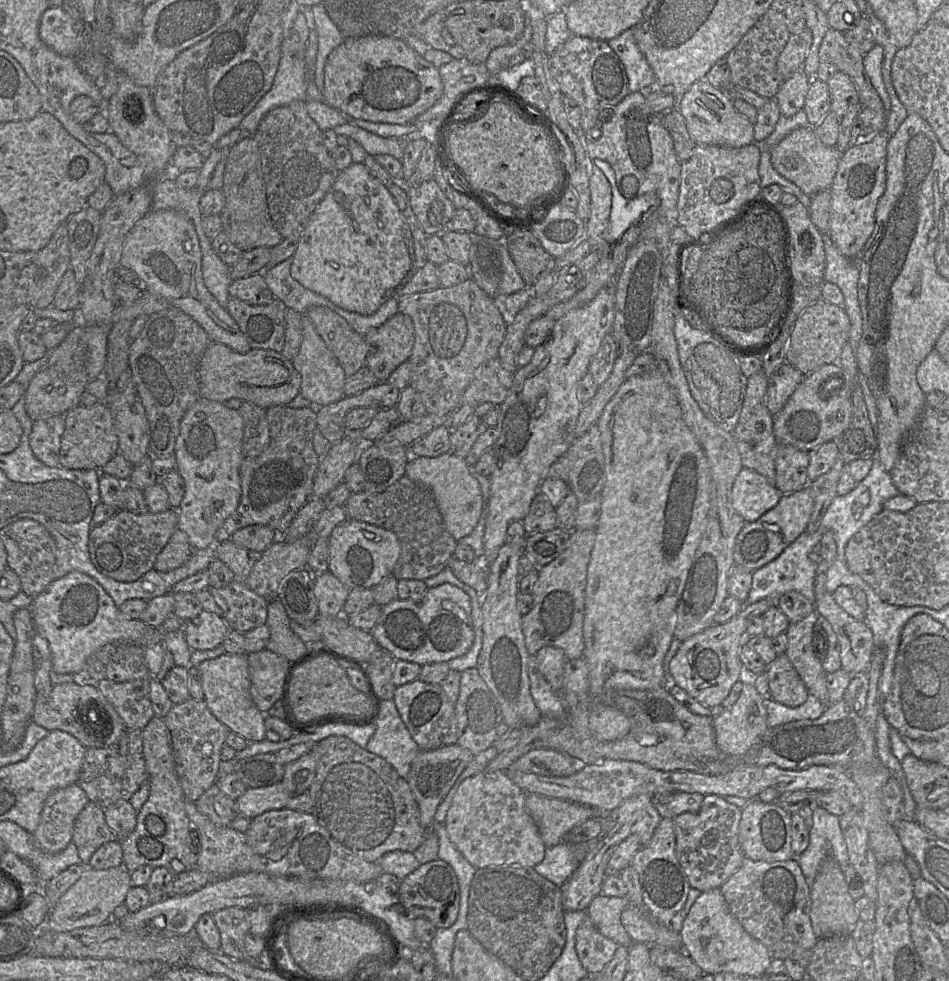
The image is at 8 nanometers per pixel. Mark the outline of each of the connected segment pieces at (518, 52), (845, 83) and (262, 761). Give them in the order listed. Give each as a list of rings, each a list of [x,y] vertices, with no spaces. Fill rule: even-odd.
[[[526,25],[523,35],[514,43],[493,49],[485,61],[491,76],[501,70],[522,63],[527,56],[531,56],[532,28]]]
[[[837,71],[828,80],[831,112],[842,118],[851,106],[859,103],[859,95],[851,78],[842,71]]]
[[[262,753],[241,760],[234,769],[234,772],[248,788],[260,788],[281,782],[284,776],[284,766],[280,764],[275,753]]]

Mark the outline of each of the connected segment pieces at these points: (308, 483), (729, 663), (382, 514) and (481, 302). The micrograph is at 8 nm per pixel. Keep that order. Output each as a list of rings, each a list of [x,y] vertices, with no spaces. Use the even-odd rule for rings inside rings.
[[[288,405],[271,406],[266,409],[266,417],[269,425],[269,444],[265,449],[257,454],[245,454],[243,456],[240,466],[240,479],[242,489],[241,498],[236,510],[224,521],[222,526],[217,530],[215,534],[215,544],[229,540],[237,530],[254,524],[268,526],[274,529],[279,535],[281,535],[288,529],[300,508],[311,498],[312,485],[320,462],[320,457],[315,453],[313,448],[314,432],[317,429],[317,409],[291,408]]]
[[[765,598],[752,604],[744,603],[730,620],[715,624],[684,640],[669,663],[672,682],[704,706],[716,711],[728,696],[733,685],[746,679],[746,671],[740,658],[740,648],[747,638],[746,629],[756,616],[762,616],[776,599]]]
[[[406,474],[383,492],[352,493],[344,507],[348,519],[366,522],[395,533],[400,543],[400,555],[392,574],[397,580],[425,581],[445,569],[454,557],[457,541],[446,529],[433,496]]]
[[[468,278],[462,283],[451,287],[438,287],[431,291],[418,292],[398,298],[398,312],[406,314],[411,317],[414,325],[414,346],[412,354],[407,362],[410,363],[410,384],[421,396],[422,402],[426,407],[426,411],[429,414],[435,414],[438,416],[448,416],[453,408],[457,405],[462,394],[471,383],[475,370],[488,361],[489,359],[498,357],[498,351],[501,343],[504,340],[506,334],[506,328],[508,324],[508,316],[502,309],[499,301],[506,295],[499,295],[497,297],[491,297],[487,295],[472,278]]]

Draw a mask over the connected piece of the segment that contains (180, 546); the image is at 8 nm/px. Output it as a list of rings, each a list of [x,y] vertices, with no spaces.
[[[177,529],[157,556],[153,568],[160,572],[179,568],[189,560],[192,550],[187,534]]]

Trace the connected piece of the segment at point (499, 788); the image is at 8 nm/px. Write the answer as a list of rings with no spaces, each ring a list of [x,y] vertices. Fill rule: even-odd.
[[[484,770],[466,778],[459,785],[446,814],[444,826],[448,832],[450,841],[462,853],[465,859],[476,869],[485,868],[487,866],[522,866],[533,868],[535,865],[541,863],[544,859],[546,846],[542,840],[537,825],[525,807],[525,798],[526,793],[511,780],[507,771]]]

